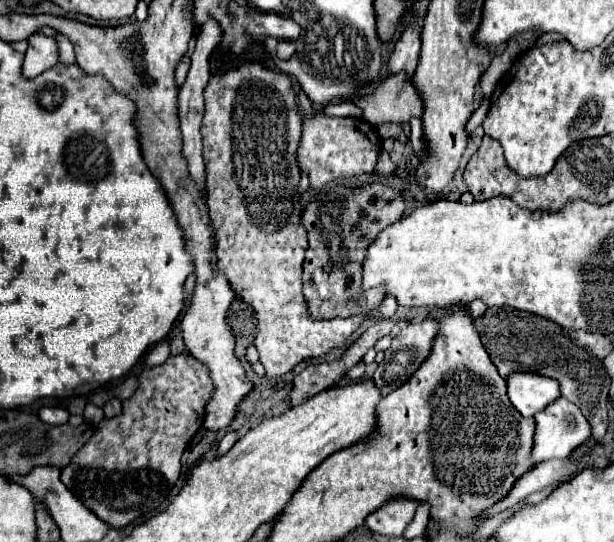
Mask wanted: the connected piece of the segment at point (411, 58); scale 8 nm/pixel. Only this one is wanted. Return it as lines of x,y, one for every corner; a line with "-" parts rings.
409,26
407,32
403,32
403,36
397,42
395,52
389,58
389,70
391,74
397,74
401,70
407,70
409,76
413,76
415,66
417,66
417,56
419,56
419,48
421,48
421,36
419,36
419,28

